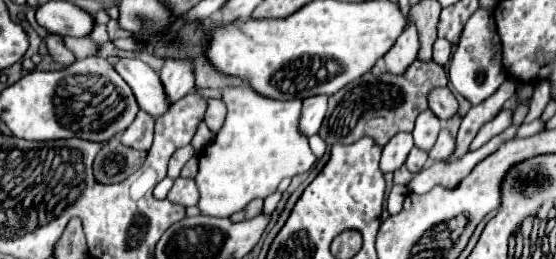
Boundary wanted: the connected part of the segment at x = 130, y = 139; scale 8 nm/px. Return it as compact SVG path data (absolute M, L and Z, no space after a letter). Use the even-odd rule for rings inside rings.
M141 110L131 122L131 126L121 134L121 142L137 150L149 150L153 142L153 126L155 126L155 118Z

